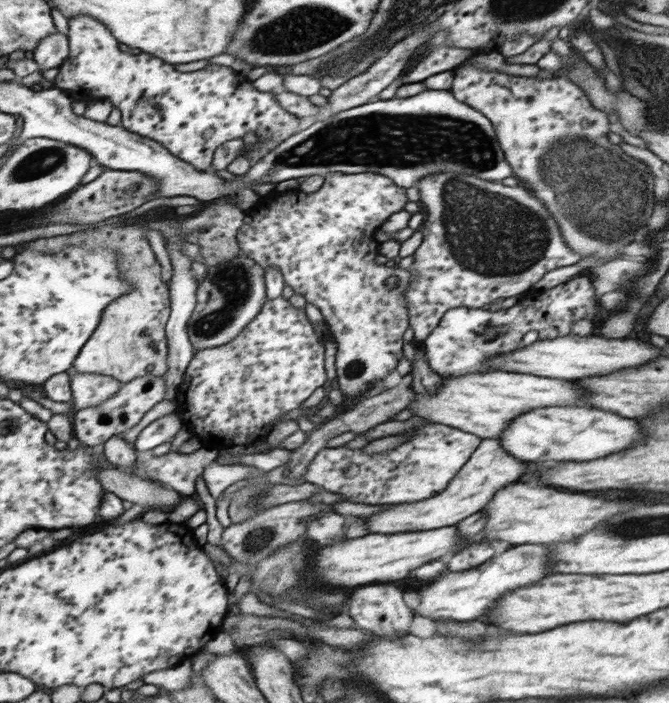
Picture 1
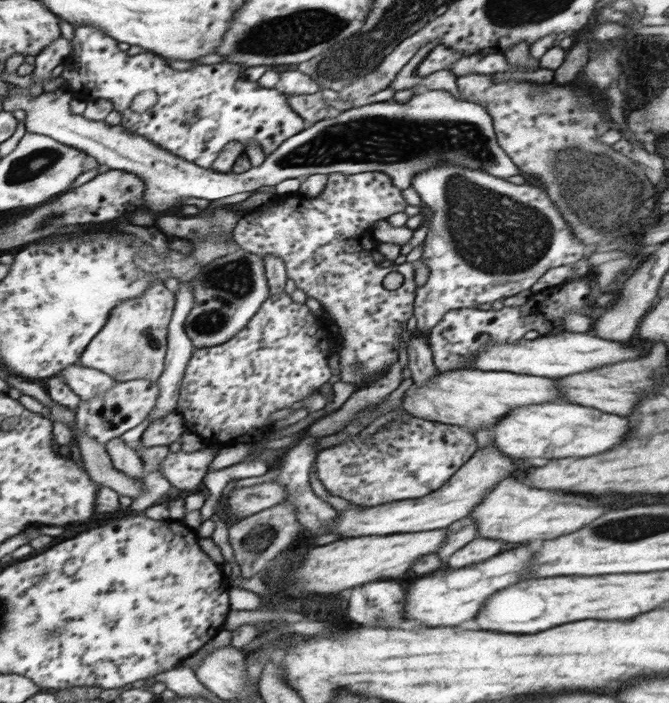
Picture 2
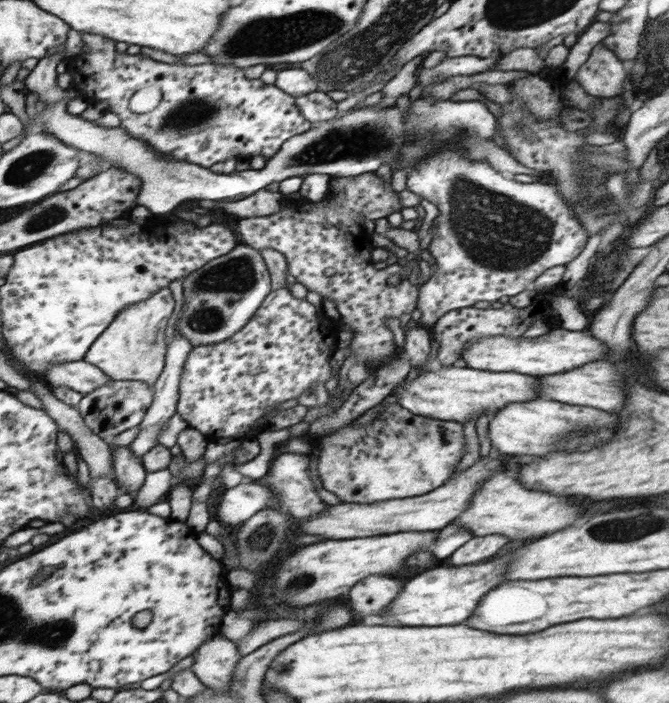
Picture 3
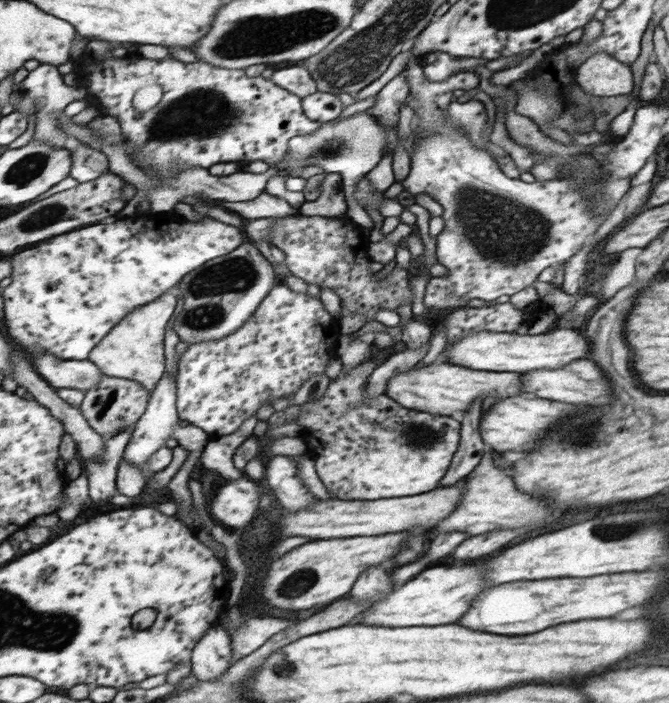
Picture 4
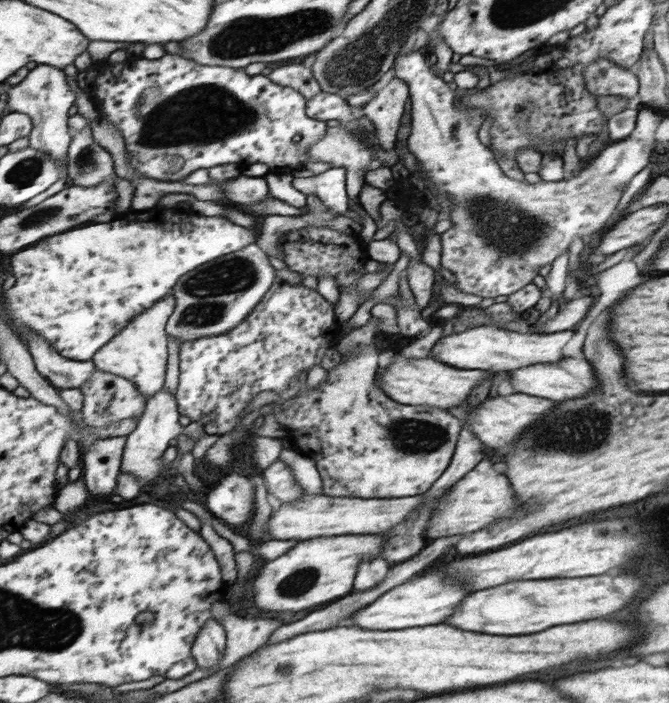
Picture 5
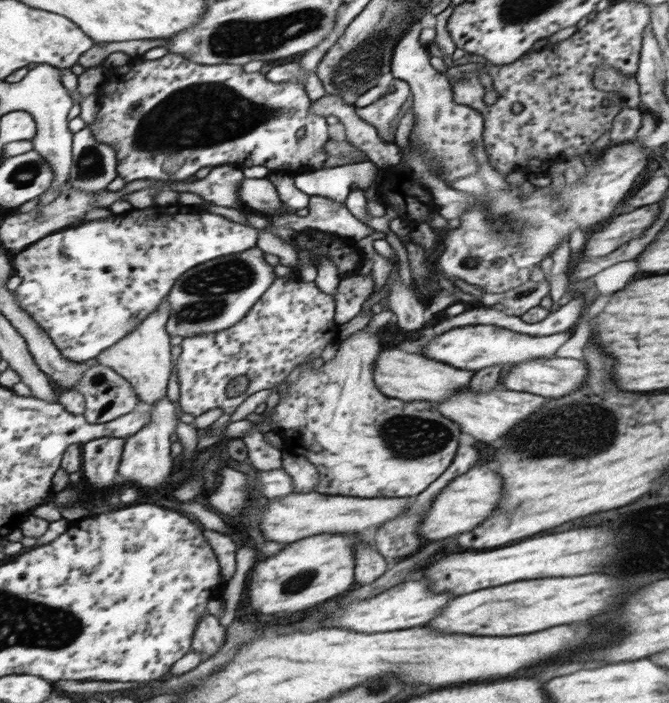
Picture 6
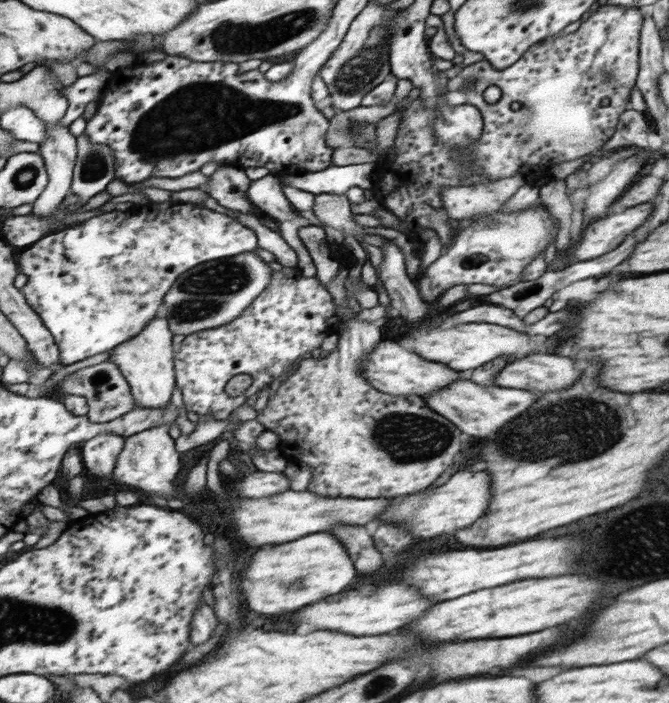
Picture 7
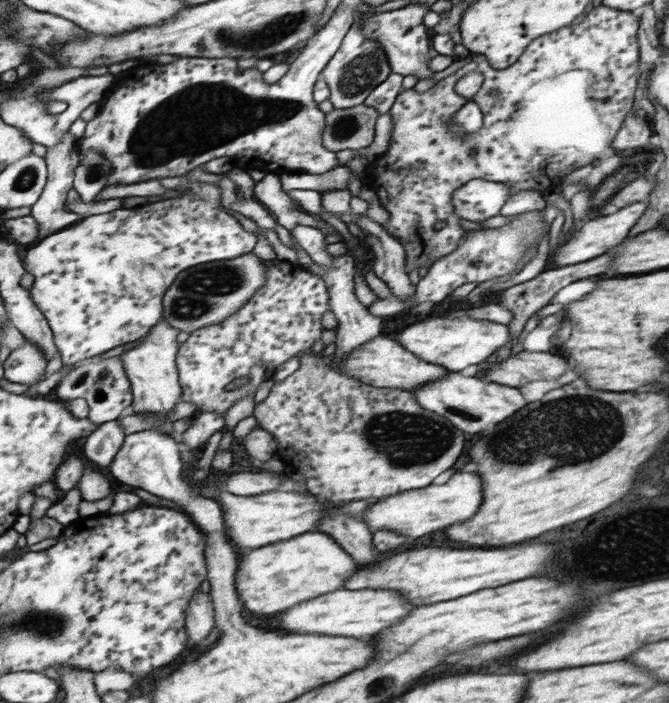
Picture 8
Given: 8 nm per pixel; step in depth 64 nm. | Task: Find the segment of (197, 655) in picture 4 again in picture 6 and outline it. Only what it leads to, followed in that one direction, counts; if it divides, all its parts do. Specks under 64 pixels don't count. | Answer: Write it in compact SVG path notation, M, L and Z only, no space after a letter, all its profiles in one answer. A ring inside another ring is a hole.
M207 615L198 625L197 634L194 639L193 650L203 655L202 660L216 657L216 654L226 644L226 628L222 626L218 616Z

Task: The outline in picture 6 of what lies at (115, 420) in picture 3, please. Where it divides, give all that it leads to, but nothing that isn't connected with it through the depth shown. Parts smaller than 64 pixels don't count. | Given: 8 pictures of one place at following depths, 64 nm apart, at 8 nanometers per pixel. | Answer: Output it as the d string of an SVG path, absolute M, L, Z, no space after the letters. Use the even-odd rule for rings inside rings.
M100 363L92 367L86 372L85 379L72 389L82 392L86 396L87 411L85 415L92 424L106 424L121 419L144 406L141 396L138 396L132 382L106 364Z

